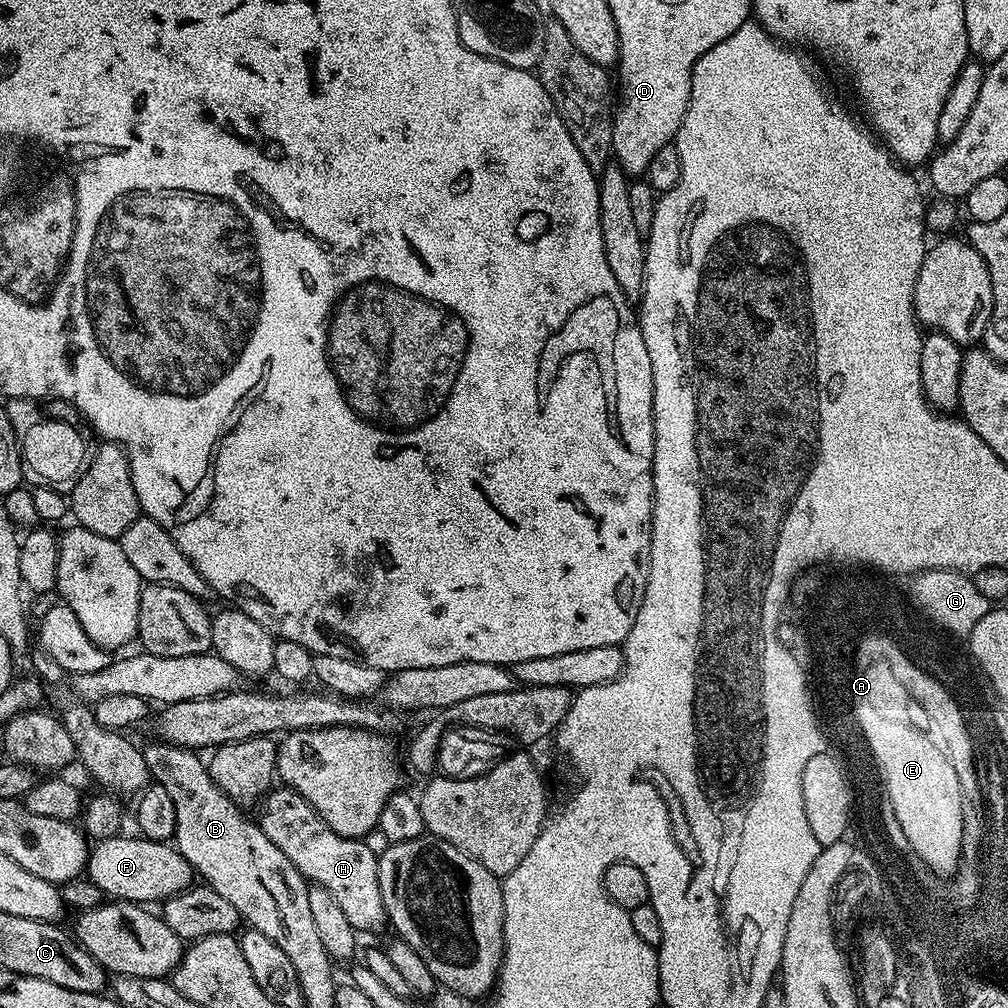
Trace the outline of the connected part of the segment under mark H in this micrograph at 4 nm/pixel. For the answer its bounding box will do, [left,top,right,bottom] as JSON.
[258,786,386,933]

